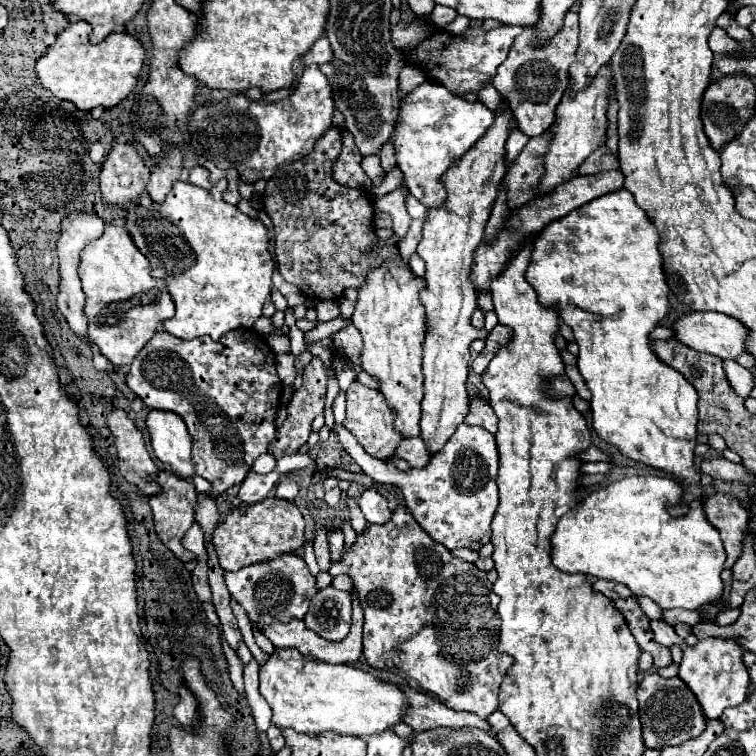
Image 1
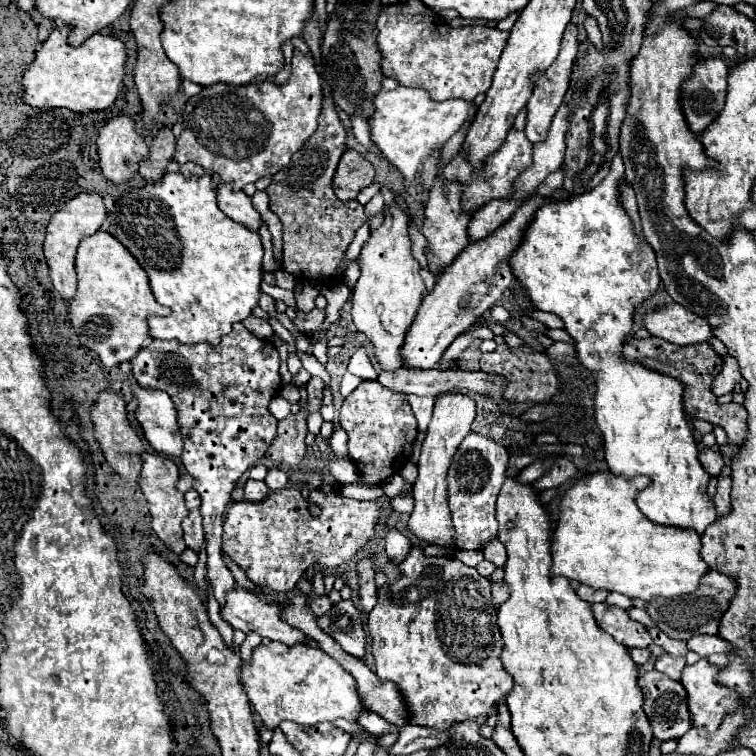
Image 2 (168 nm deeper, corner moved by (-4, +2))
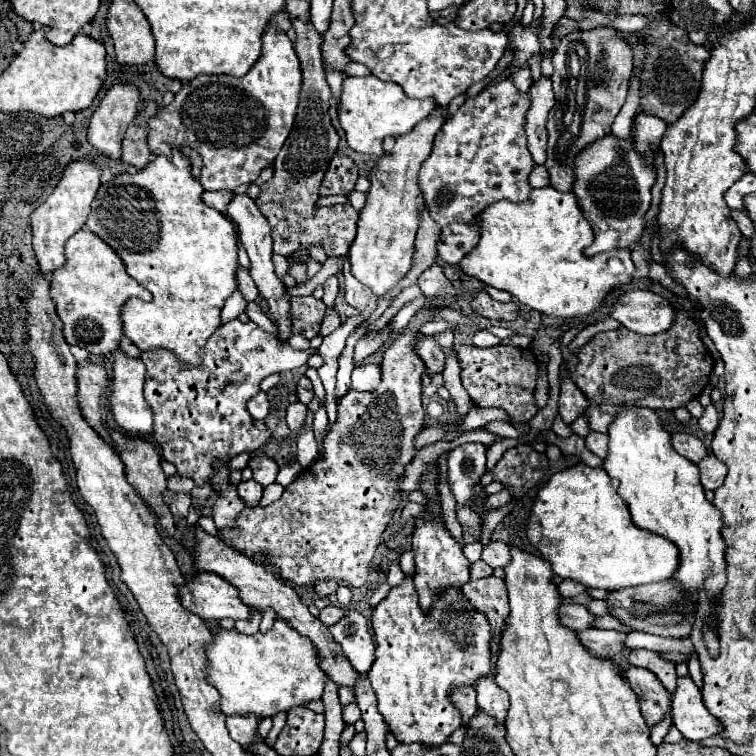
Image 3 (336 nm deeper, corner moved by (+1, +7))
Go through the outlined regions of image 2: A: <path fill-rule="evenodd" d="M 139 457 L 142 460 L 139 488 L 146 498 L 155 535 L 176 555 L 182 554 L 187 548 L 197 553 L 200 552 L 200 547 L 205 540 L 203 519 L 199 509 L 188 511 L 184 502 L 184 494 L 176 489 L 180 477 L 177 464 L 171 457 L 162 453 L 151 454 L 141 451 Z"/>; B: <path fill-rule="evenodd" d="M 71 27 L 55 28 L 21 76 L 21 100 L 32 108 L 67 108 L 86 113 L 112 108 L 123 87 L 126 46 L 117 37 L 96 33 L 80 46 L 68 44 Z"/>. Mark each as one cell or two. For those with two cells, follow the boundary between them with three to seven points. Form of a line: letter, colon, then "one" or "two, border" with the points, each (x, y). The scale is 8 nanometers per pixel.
A: two, border (188, 511), (180, 525), (183, 541), (187, 547)
B: one

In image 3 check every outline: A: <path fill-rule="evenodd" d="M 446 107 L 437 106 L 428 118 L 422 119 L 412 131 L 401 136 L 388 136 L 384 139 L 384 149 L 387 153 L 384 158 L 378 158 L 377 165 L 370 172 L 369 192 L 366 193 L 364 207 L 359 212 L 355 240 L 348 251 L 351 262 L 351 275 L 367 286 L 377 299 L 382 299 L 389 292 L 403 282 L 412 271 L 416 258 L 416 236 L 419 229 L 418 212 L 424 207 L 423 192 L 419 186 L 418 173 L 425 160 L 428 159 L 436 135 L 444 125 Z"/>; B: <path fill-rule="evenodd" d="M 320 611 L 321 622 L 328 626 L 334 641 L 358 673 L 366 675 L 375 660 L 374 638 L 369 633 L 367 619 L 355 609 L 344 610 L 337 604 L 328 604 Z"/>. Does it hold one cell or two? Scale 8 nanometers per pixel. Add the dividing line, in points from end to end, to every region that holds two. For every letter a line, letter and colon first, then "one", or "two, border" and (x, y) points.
A: one
B: two, border (344, 610), (343, 614), (328, 626)

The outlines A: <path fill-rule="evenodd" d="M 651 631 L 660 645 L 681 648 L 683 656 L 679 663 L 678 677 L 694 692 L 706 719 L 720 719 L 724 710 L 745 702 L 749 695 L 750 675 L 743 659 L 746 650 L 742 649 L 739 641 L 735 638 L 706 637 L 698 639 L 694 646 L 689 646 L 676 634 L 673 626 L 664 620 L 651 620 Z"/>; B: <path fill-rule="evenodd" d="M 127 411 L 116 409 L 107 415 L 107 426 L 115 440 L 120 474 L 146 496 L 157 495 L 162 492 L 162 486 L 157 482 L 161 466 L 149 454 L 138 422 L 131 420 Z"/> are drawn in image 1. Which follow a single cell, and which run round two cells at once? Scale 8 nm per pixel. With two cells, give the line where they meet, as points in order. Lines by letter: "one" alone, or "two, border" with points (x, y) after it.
A: one
B: one

